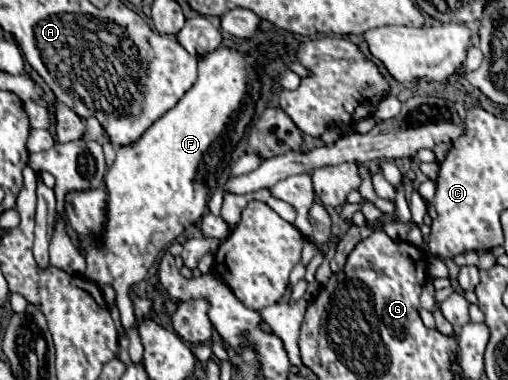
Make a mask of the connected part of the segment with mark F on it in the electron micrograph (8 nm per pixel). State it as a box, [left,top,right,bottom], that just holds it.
[78,47,260,333]

